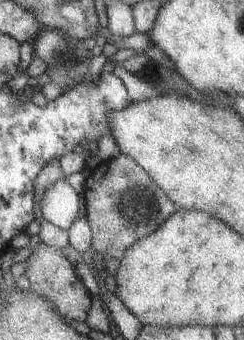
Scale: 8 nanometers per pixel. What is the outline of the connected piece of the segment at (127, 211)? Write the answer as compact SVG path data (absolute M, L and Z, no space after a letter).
M120 154L108 161L102 161L86 180L84 189L87 218L94 228L93 247L97 252L106 251L121 260L131 245L147 235L153 234L177 209L168 195L150 179L150 174L131 157Z

